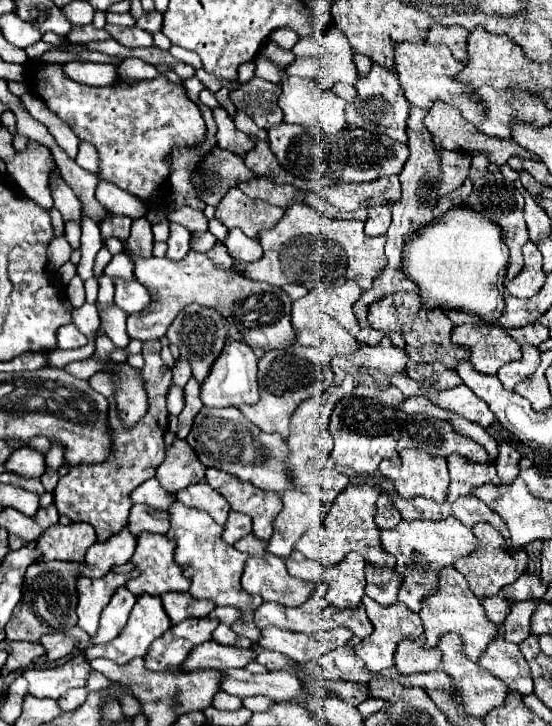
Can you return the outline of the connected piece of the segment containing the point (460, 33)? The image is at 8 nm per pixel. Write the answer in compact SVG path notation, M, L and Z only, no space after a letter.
M435 24L429 28L425 42L427 44L445 44L457 60L465 62L467 60L467 56L465 56L467 34L469 34L469 30L465 30L461 26L439 26L439 24Z

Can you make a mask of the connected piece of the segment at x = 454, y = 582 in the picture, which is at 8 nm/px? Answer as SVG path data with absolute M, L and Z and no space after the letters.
M447 566L439 572L437 590L433 594L425 596L425 600L421 600L419 616L421 616L421 622L425 628L425 644L423 644L425 648L433 648L443 634L453 632L453 634L461 636L463 654L473 662L485 650L489 640L493 640L497 636L497 630L499 630L495 624L489 624L479 598L469 590L469 586L465 584L465 578L453 566Z

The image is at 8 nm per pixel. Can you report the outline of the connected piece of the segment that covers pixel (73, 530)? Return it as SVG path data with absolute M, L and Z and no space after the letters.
M85 522L77 524L53 524L43 532L37 540L37 548L41 550L45 560L73 560L81 562L89 546L97 542L93 526Z

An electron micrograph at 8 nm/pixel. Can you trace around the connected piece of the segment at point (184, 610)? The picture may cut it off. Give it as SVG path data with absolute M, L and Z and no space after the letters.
M169 592L169 594L163 594L161 600L173 624L179 624L187 618L205 618L215 608L215 604L193 600L189 592L175 592L175 594Z

